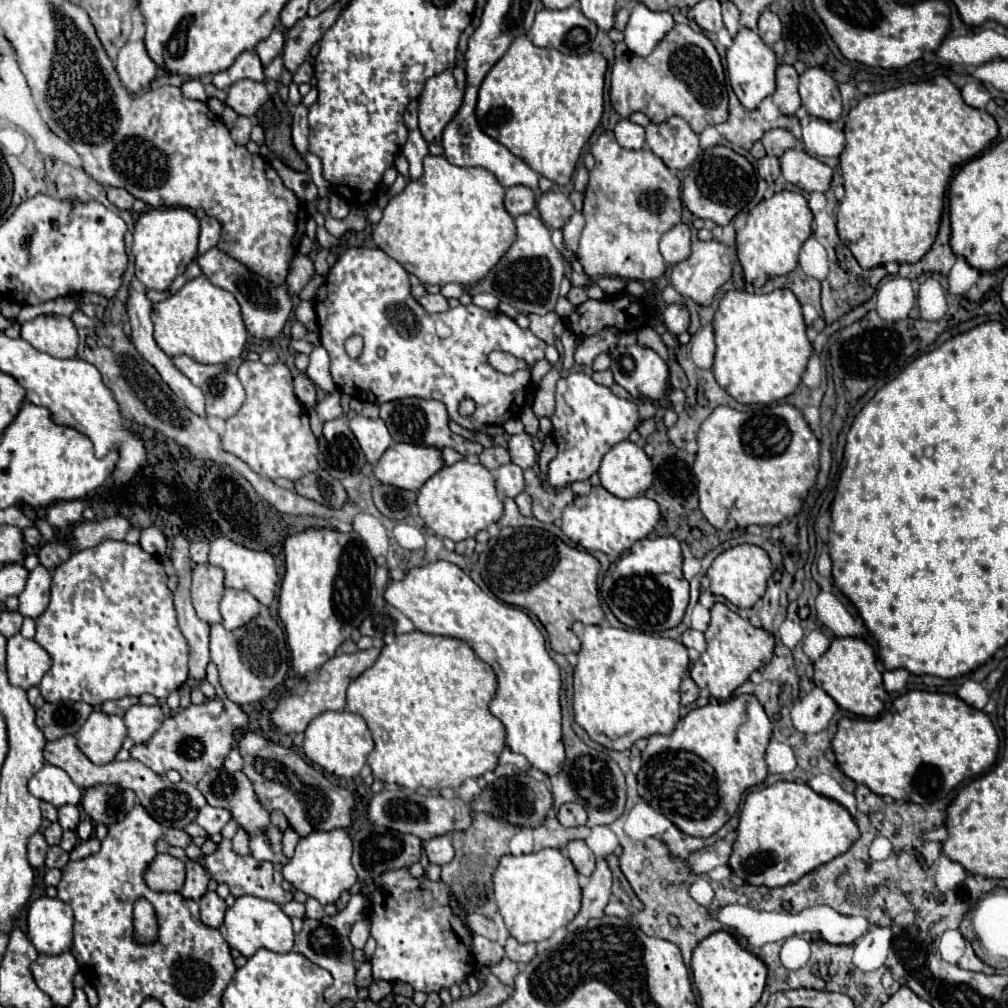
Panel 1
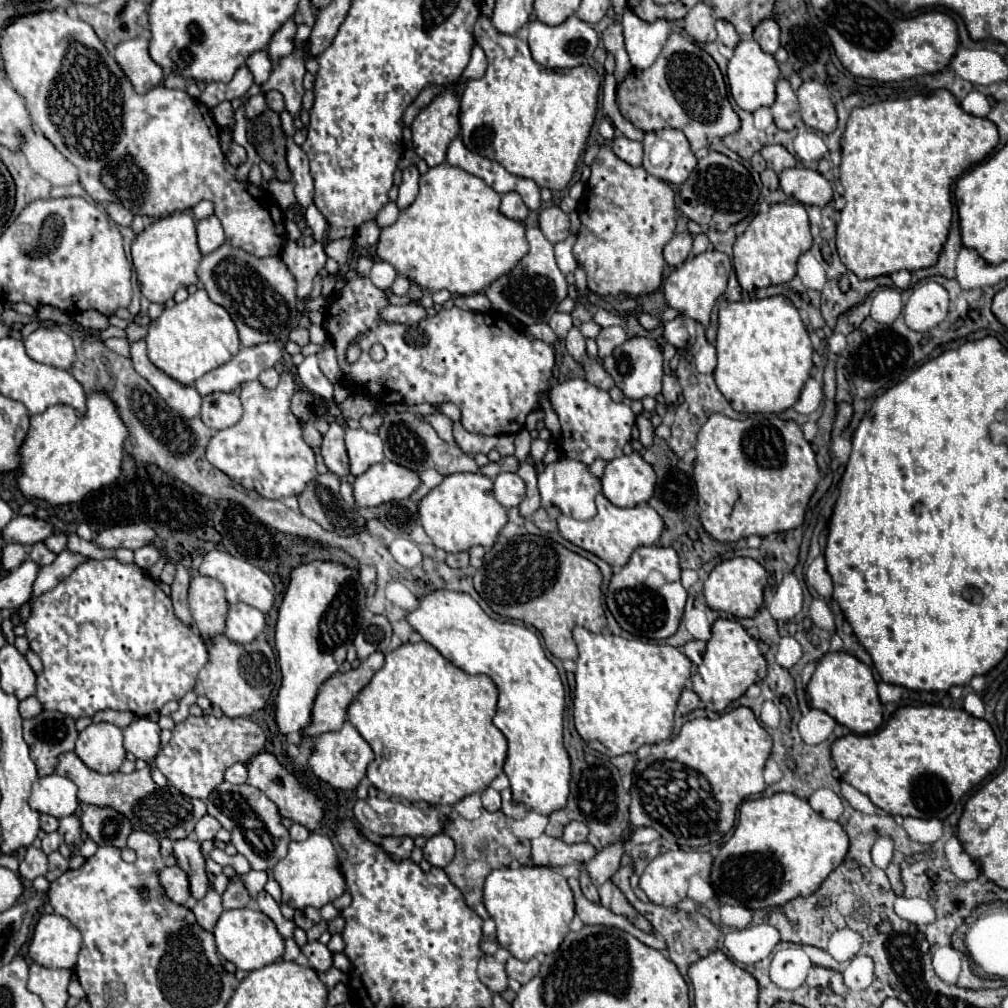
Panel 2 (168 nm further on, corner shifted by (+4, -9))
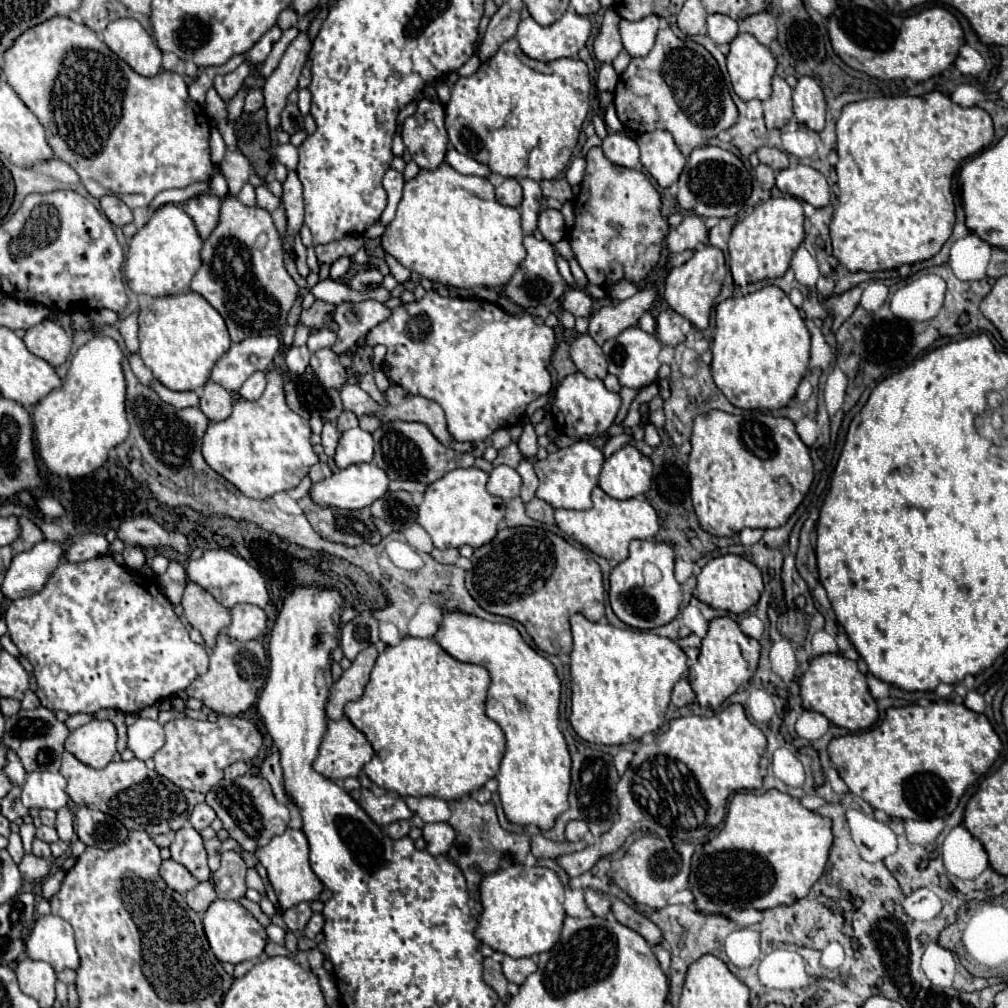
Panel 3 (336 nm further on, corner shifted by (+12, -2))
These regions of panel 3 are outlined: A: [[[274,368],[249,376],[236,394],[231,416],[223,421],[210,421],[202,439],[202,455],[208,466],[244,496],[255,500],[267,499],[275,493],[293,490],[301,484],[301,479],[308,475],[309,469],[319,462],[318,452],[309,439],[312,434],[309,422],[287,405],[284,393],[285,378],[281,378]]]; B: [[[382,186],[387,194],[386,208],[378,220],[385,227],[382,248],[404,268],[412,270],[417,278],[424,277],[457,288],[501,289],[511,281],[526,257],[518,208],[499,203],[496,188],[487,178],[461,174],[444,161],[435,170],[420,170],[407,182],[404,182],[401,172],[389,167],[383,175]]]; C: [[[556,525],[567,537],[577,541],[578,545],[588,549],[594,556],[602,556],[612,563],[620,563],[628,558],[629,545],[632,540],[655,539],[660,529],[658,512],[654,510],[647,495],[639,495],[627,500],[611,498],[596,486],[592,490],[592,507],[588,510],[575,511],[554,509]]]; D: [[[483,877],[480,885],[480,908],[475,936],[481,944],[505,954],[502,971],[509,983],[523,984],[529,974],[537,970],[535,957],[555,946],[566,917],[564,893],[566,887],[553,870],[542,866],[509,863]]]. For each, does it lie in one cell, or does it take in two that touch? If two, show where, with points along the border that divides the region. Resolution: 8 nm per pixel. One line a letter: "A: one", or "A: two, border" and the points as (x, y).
A: two, border (267, 372), (265, 375), (266, 384), (258, 398), (250, 400), (237, 397)
B: two, border (406, 182), (403, 185), (402, 196), (398, 201), (393, 218), (385, 227)
C: one
D: two, border (505, 955), (512, 957), (531, 956), (534, 958)

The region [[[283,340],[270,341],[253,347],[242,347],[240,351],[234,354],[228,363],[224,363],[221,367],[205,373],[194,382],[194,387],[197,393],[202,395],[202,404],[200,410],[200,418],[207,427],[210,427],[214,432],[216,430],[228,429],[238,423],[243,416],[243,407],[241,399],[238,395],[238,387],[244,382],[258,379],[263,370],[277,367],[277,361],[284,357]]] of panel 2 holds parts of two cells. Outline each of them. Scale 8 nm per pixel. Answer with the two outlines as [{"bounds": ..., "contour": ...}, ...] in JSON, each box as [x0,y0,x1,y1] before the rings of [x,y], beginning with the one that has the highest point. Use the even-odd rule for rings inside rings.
[{"bounds":[194,340,285,396],"contour":[[[276,340],[253,347],[240,348],[240,351],[234,354],[234,357],[232,357],[228,363],[224,363],[221,367],[217,367],[213,369],[213,371],[205,373],[205,375],[199,377],[199,379],[194,382],[197,393],[204,396],[216,392],[236,392],[238,387],[242,386],[242,383],[258,379],[263,370],[277,367],[278,364],[275,363],[281,359],[281,355],[283,357],[285,355],[284,344],[285,341]]]},{"bounds":[200,392,243,432],"contour":[[[216,392],[202,396],[200,418],[214,432],[228,429],[243,416],[243,407],[238,392]]]}]

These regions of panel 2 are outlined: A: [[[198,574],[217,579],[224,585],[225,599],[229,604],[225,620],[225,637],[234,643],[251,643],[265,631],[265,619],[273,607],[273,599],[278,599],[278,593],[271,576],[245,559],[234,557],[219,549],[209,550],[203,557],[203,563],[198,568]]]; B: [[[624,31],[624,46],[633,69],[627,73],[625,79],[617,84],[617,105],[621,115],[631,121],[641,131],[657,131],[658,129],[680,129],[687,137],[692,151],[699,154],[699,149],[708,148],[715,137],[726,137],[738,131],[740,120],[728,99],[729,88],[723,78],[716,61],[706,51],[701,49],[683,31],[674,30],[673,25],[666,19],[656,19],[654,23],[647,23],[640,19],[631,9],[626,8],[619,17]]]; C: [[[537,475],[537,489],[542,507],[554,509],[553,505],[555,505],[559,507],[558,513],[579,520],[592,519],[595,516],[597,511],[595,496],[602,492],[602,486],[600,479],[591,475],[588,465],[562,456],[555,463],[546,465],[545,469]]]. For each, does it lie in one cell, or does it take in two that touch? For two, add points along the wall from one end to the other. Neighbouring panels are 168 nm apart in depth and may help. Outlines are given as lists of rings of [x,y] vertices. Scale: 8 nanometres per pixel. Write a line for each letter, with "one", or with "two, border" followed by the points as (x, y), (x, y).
A: two, border (229, 604), (239, 601), (246, 602), (255, 606), (266, 615)
B: two, border (673, 29), (650, 65), (642, 69), (633, 68)
C: one

